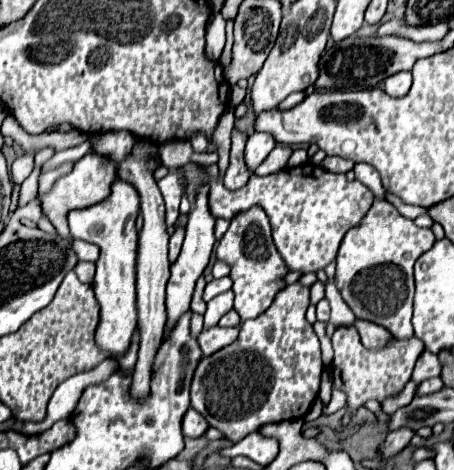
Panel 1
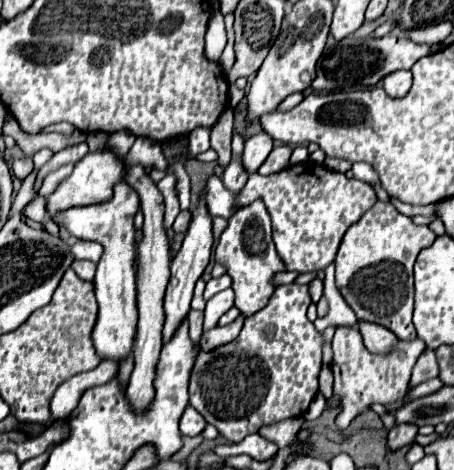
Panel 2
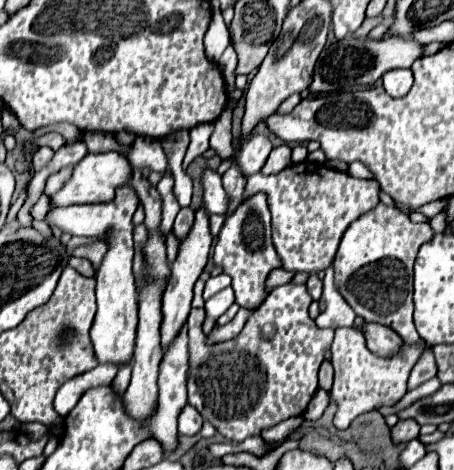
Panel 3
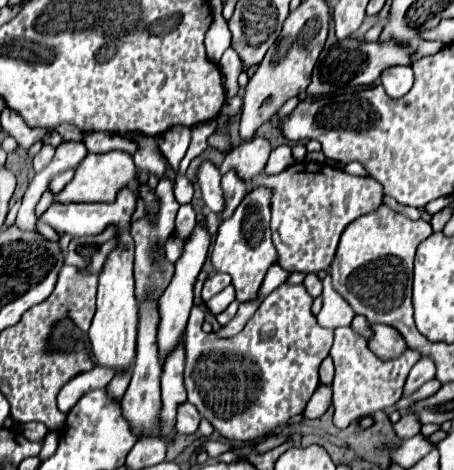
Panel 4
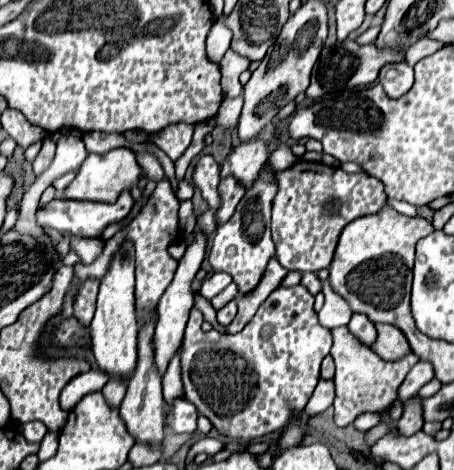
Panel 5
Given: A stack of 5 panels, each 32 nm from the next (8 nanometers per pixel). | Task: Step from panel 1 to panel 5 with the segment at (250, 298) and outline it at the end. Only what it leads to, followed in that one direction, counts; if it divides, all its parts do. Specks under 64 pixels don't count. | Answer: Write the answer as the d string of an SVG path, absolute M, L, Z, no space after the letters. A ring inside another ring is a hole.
M264 168L260 174L260 180L256 180L254 186L246 190L234 216L226 224L218 226L216 238L208 256L216 272L228 272L232 276L240 296L250 294L258 286L270 258L276 254L274 242L270 238L270 208L276 194L276 182L272 178L274 174L268 168Z

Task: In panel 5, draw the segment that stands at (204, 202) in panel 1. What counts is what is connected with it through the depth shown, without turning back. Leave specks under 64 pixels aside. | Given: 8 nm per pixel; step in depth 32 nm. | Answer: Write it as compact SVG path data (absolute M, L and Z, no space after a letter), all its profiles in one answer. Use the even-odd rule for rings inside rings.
M200 230L194 232L194 240L186 246L184 256L178 260L178 268L174 274L172 284L166 288L166 292L162 294L160 302L158 302L158 322L156 322L156 332L154 332L154 350L156 350L156 366L160 370L160 374L164 372L164 368L168 366L168 360L174 356L174 352L180 348L182 344L182 336L184 336L184 328L188 322L188 314L190 308L194 306L194 290L192 290L192 280L196 276L196 272L202 266L202 260L206 256L206 244L208 244L208 236Z

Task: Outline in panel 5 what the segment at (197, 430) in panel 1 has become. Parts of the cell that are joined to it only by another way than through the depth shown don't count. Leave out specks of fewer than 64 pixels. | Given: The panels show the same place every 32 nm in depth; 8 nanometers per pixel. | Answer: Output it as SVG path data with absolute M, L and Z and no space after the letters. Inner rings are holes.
M176 400L176 404L172 406L172 412L166 414L166 424L168 428L172 428L178 434L192 434L196 430L196 420L198 420L198 412L192 404L188 404L188 400Z

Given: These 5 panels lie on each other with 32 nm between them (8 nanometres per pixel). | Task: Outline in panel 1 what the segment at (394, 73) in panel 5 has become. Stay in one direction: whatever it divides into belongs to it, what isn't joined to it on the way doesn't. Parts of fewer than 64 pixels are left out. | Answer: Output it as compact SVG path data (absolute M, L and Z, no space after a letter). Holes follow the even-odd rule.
M398 72L396 76L390 76L388 80L384 80L384 90L388 96L400 98L410 90L410 84L412 84L412 74L410 72Z

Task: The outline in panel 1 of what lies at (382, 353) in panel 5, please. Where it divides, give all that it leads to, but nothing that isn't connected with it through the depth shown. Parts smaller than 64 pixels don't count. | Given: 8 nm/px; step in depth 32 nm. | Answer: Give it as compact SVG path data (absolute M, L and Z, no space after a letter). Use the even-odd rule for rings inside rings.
M354 320L354 328L358 330L362 344L364 344L366 348L372 348L372 350L384 348L386 340L392 338L392 334L386 332L386 328L378 326L378 324L372 324L372 322L368 322L368 320Z

